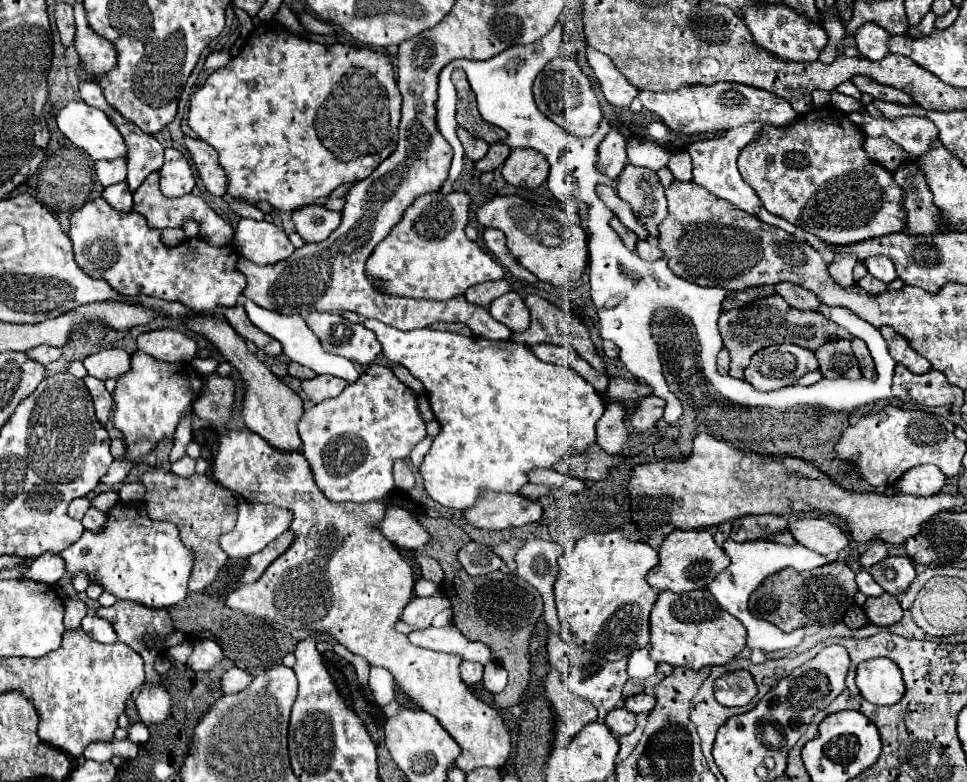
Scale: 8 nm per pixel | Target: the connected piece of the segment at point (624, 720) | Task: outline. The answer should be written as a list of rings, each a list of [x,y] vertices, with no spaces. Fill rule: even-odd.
[[[618,707],[618,709],[612,709],[612,711],[606,715],[604,723],[610,727],[612,733],[616,733],[616,735],[620,737],[620,735],[632,733],[632,729],[636,727],[636,715],[630,713],[628,709]]]

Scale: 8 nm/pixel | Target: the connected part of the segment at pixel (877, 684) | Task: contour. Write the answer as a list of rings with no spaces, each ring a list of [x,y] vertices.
[[[880,657],[868,659],[856,669],[856,685],[860,695],[872,705],[894,705],[904,695],[904,681],[894,661]]]

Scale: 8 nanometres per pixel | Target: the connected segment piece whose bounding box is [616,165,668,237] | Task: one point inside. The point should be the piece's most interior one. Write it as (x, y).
(639, 186)

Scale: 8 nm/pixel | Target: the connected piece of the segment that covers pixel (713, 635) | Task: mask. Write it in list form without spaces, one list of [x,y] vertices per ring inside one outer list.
[[[708,589],[688,593],[662,591],[650,613],[650,643],[650,657],[656,663],[664,661],[698,671],[706,665],[726,665],[732,661],[746,647],[746,629],[716,603]]]

